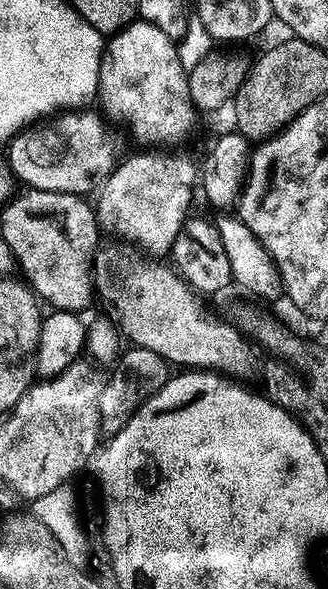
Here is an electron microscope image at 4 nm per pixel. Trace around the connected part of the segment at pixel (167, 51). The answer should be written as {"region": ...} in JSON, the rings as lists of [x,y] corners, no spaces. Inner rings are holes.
{"region":[[[133,21],[107,40],[104,58],[100,60],[99,110],[105,120],[121,123],[144,149],[164,149],[167,143],[176,143],[192,131],[198,108],[192,102],[188,71],[176,52],[177,44],[162,29],[152,23]]]}

